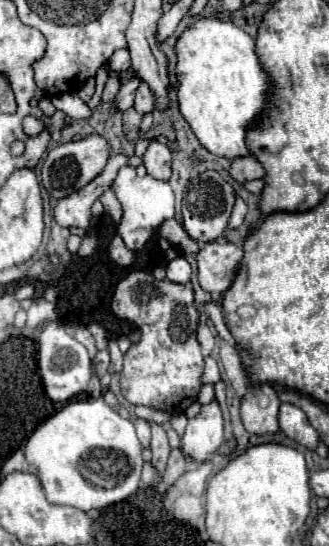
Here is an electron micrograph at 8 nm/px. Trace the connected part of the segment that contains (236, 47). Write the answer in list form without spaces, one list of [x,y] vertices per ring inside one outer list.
[[[198,17],[176,39],[174,51],[178,59],[178,107],[198,141],[218,157],[234,159],[248,155],[244,131],[260,115],[270,87],[270,79],[254,53],[254,39],[232,21]]]

